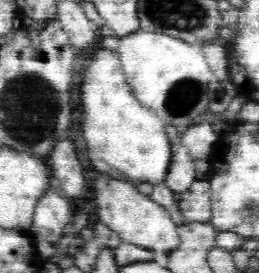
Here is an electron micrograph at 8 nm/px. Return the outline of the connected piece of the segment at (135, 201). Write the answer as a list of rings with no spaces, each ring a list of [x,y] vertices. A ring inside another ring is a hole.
[[[109,175],[93,180],[97,218],[117,232],[122,242],[151,248],[155,252],[169,254],[181,242],[177,224],[171,219],[168,208],[153,202],[150,195],[141,195],[131,183]]]

